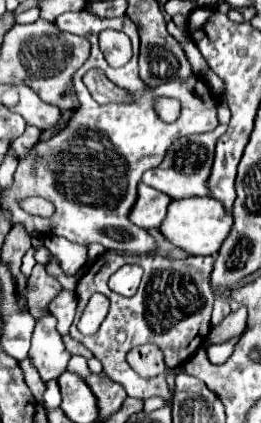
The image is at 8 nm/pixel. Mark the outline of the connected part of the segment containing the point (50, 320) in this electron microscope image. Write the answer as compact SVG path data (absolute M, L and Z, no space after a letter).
M48 315L44 319L38 319L28 359L38 369L42 381L58 379L66 371L70 357L72 355L64 349L62 337L56 331L54 317Z

